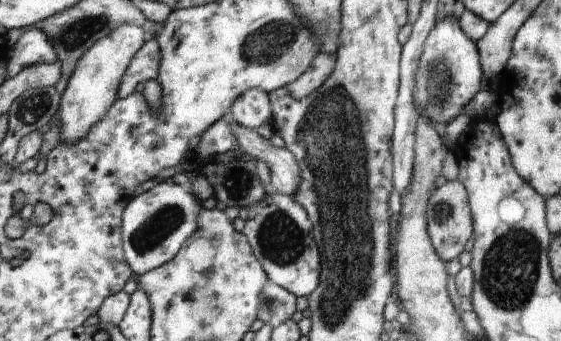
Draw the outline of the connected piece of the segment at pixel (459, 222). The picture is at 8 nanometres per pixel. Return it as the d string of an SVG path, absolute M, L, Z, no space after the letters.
M446 181L434 189L434 201L430 201L430 233L434 233L434 245L438 245L438 253L442 253L446 261L458 257L472 237L472 214L469 197L466 197L466 186L461 181Z

